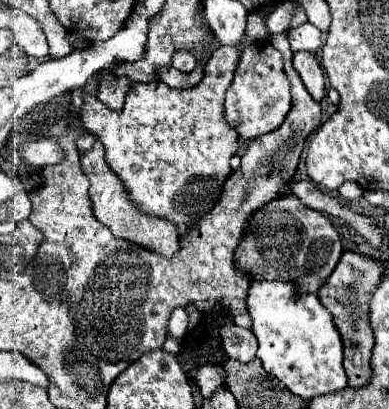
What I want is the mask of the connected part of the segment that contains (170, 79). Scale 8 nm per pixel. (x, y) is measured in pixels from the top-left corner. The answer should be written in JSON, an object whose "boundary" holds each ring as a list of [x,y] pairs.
{"boundary":[[[203,65],[195,67],[195,71],[191,71],[191,73],[181,73],[181,71],[175,71],[175,69],[173,71],[167,69],[167,71],[161,71],[159,75],[161,75],[161,81],[167,83],[171,89],[187,89],[187,87],[193,87],[201,81]]]}

